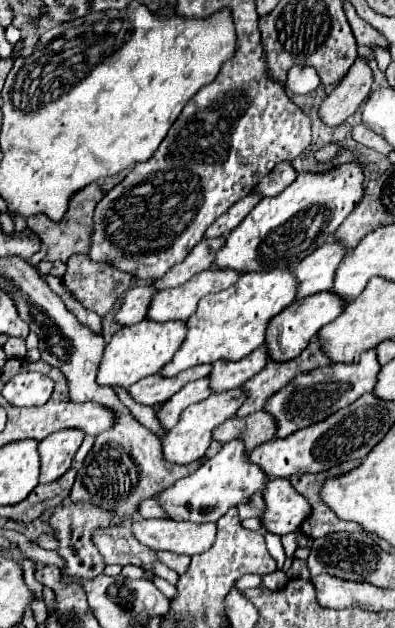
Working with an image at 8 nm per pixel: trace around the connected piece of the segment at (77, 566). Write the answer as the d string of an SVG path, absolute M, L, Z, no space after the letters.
M66 502L60 508L56 508L48 520L54 538L58 540L58 554L64 560L64 566L60 570L60 578L64 584L72 584L72 582L86 582L92 580L96 576L100 576L106 568L106 562L102 558L102 554L98 552L98 548L92 542L92 534L98 528L110 528L110 526L124 526L124 524L132 524L134 520L130 516L118 516L116 512L98 508L92 502Z

